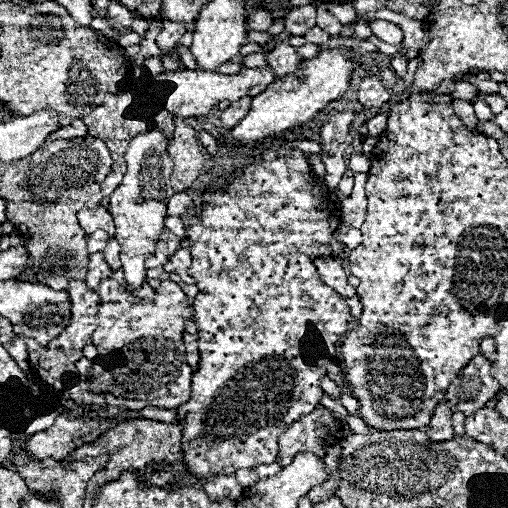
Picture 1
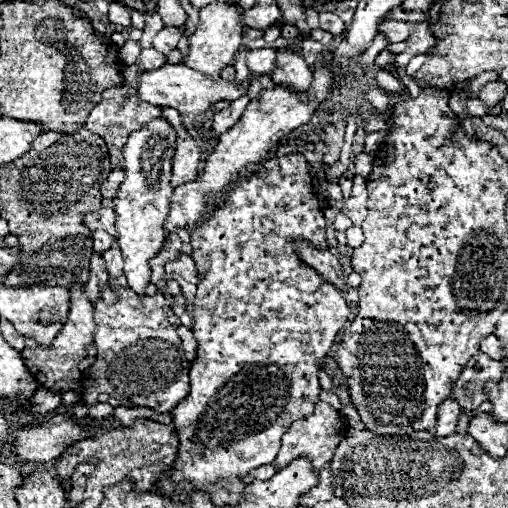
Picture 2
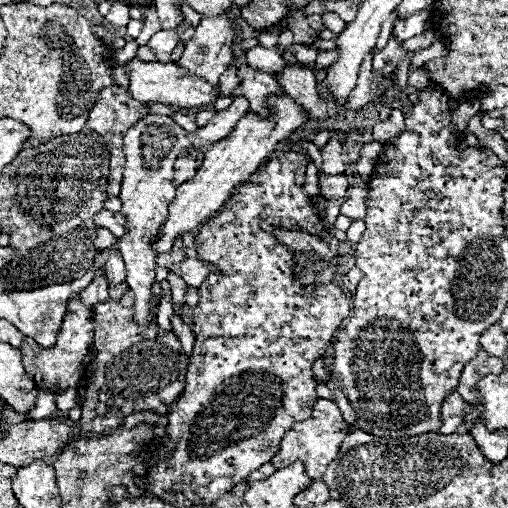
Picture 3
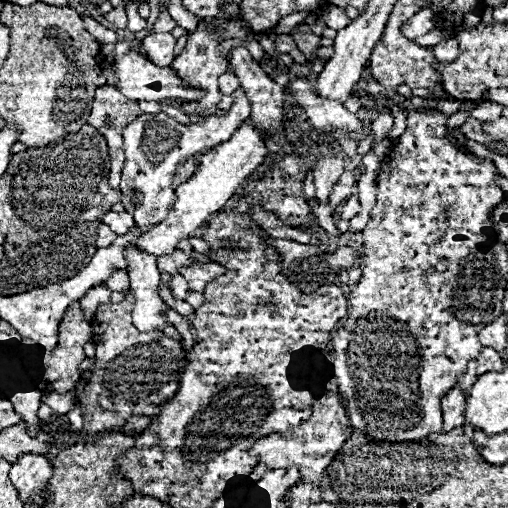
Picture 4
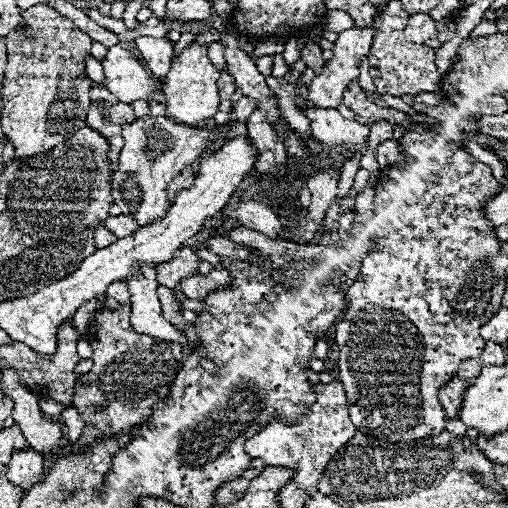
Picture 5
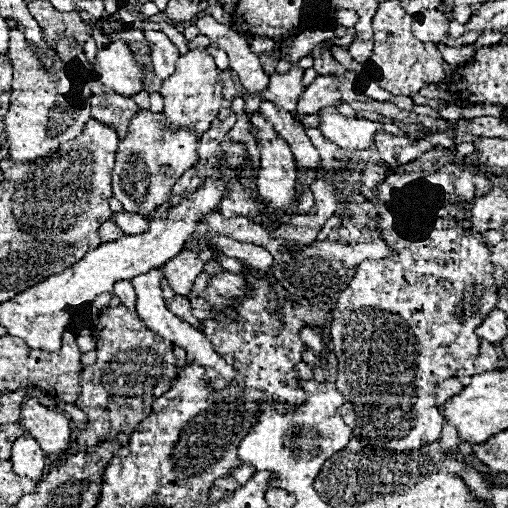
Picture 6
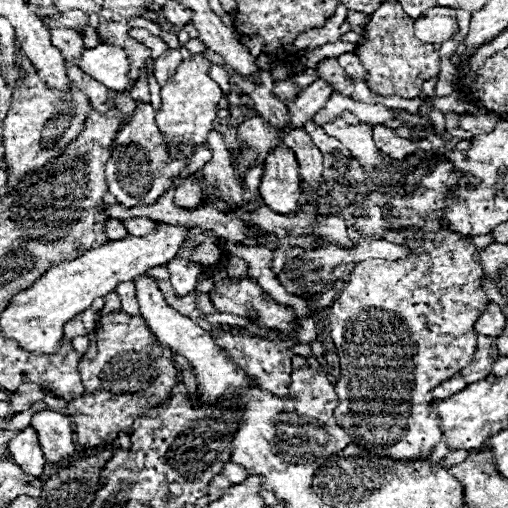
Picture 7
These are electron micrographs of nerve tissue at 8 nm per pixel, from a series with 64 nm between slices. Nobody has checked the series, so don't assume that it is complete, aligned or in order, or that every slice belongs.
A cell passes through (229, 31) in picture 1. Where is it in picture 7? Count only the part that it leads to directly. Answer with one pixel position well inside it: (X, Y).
(189, 109)

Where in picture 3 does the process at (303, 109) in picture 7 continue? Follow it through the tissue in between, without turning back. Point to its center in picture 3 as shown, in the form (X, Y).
(359, 38)

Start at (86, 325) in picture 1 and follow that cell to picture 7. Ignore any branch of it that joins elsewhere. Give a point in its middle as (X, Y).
(11, 367)

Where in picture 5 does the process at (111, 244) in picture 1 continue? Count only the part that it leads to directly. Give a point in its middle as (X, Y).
(119, 291)

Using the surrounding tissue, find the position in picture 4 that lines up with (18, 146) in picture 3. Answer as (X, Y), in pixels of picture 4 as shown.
(18, 146)

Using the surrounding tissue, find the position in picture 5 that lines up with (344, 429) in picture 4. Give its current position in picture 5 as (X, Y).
(347, 425)

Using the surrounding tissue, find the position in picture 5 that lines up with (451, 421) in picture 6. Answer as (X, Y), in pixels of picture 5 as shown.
(454, 417)

